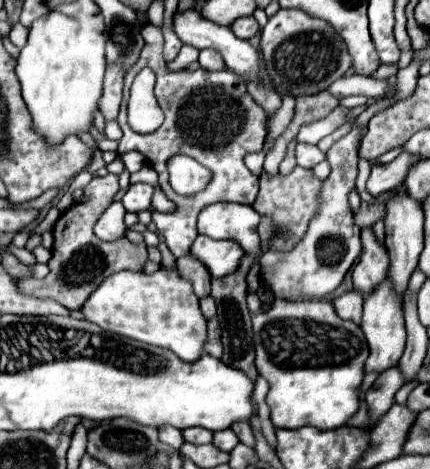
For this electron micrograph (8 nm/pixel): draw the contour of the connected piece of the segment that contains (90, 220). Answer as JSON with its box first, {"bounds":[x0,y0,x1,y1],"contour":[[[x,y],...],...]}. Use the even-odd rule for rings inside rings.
{"bounds":[18,174,148,310],"contour":[[[106,174],[104,178],[94,176],[92,182],[84,188],[84,194],[88,196],[86,202],[74,204],[68,212],[60,216],[60,220],[54,226],[54,246],[52,246],[52,258],[48,260],[50,274],[44,280],[20,280],[18,290],[26,296],[36,298],[50,298],[58,304],[66,306],[68,310],[82,310],[84,302],[90,298],[90,294],[112,274],[120,270],[132,270],[142,272],[148,252],[146,244],[132,244],[128,238],[120,238],[116,242],[102,242],[94,236],[92,228],[100,214],[112,204],[114,194],[118,192],[118,176]]]}

